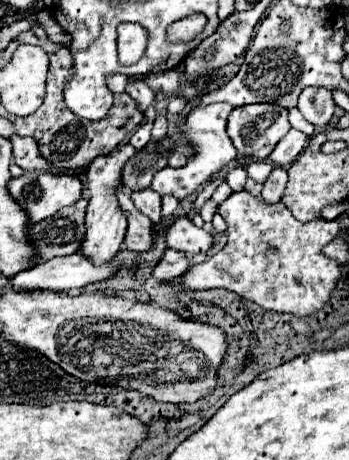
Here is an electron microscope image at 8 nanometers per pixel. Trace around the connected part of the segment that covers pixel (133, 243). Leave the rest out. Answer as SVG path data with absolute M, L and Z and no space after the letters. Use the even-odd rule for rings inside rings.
M116 191L118 203L122 213L128 219L128 229L126 229L126 237L124 237L124 245L130 251L148 251L152 245L152 223L150 219L146 219L140 211L134 209L134 204L131 201L128 191Z

